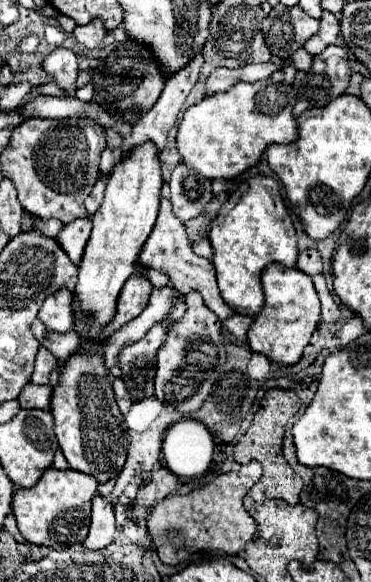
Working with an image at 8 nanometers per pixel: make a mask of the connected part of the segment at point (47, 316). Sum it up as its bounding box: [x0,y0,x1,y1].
[37,290,73,332]

